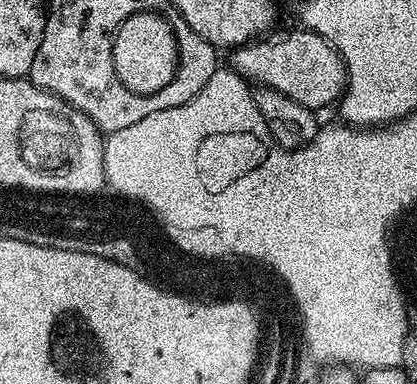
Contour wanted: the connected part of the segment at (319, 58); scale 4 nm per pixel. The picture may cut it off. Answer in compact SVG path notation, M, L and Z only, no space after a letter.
M297 29L282 38L272 40L268 40L269 38L255 39L253 42L235 47L231 51L232 62L230 62L230 66L247 81L284 93L300 105L318 112L321 111L320 108L330 104L331 106L335 105L341 99L346 88L346 65L343 64L342 57L326 38L320 37L311 30Z

